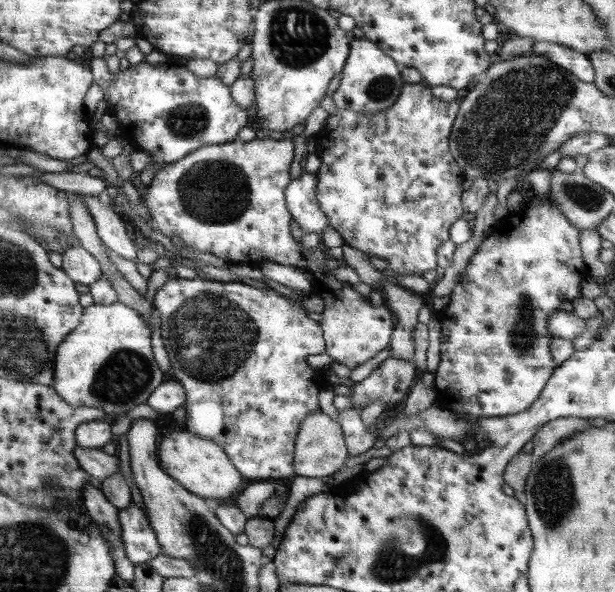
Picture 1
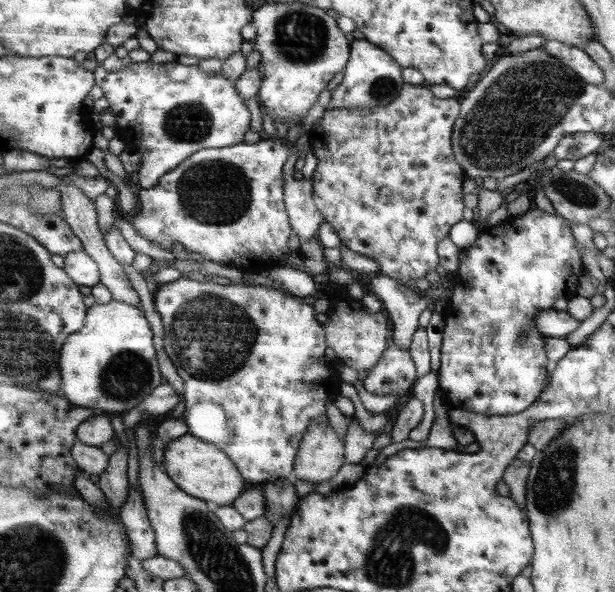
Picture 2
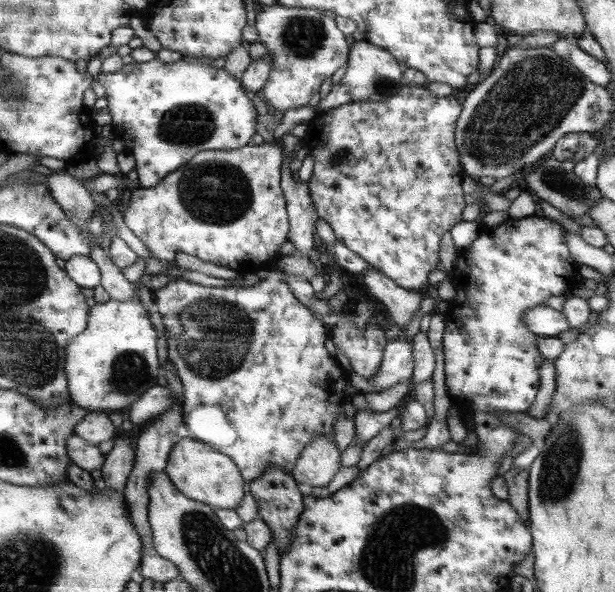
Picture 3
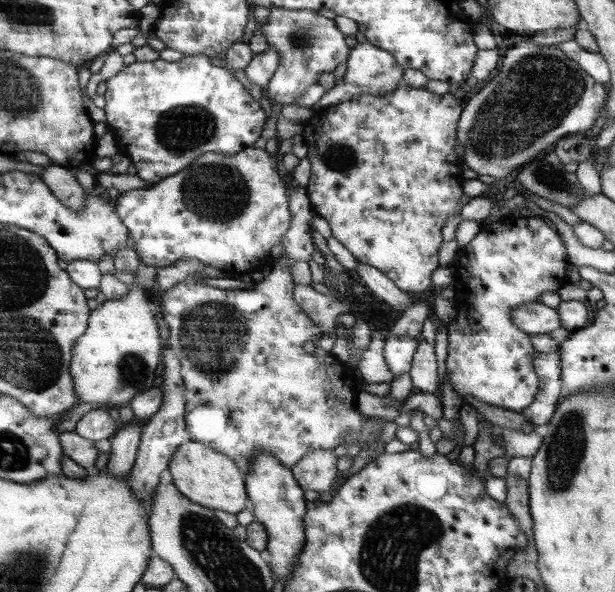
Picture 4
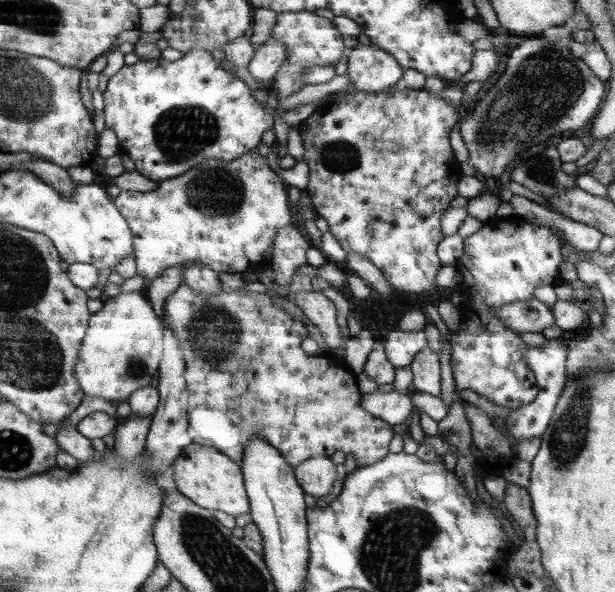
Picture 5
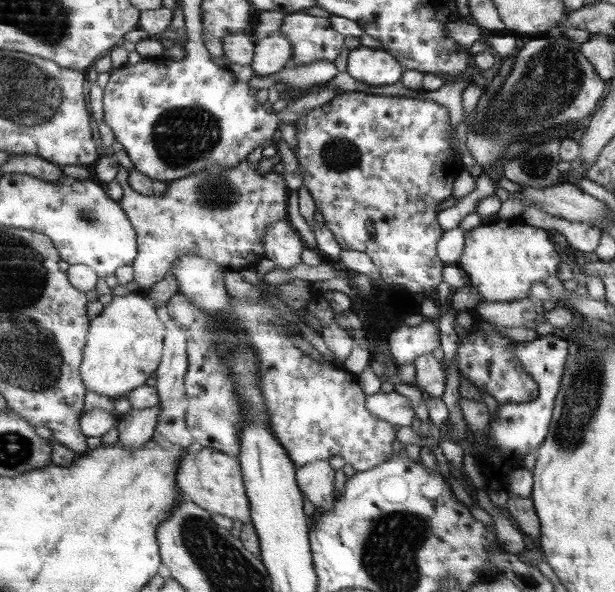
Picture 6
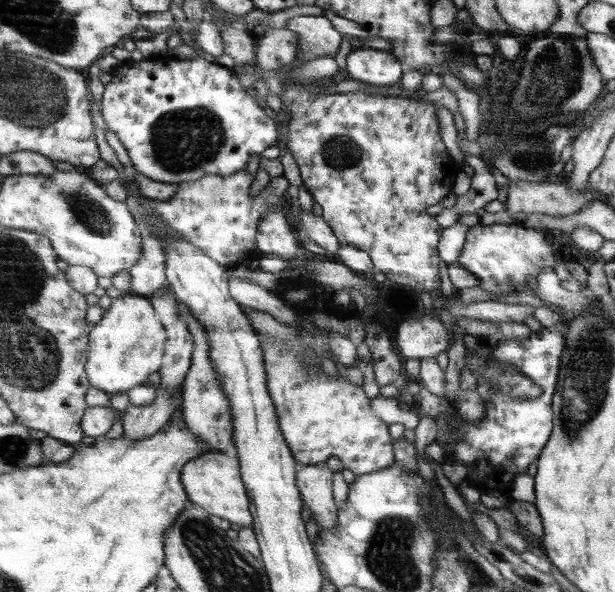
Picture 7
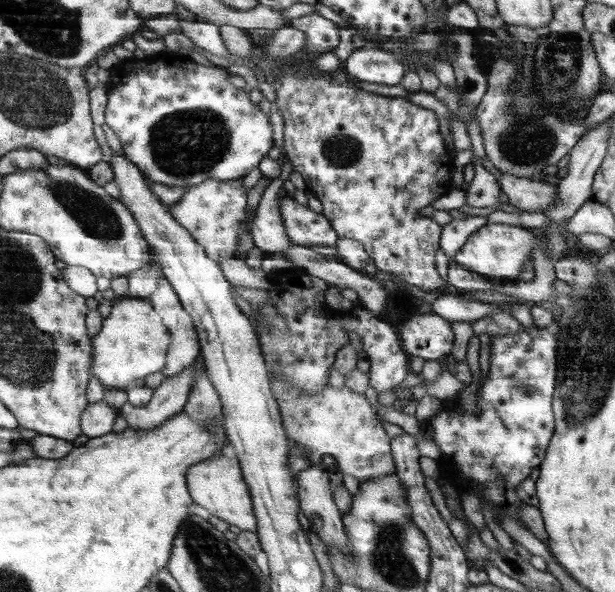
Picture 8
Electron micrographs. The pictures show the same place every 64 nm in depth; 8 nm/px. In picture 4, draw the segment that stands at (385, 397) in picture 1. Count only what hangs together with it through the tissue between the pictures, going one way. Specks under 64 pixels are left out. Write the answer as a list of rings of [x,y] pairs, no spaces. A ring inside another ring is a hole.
[[[385,333],[384,359],[392,372],[392,379],[408,372],[412,366],[412,355],[416,352],[417,337]]]

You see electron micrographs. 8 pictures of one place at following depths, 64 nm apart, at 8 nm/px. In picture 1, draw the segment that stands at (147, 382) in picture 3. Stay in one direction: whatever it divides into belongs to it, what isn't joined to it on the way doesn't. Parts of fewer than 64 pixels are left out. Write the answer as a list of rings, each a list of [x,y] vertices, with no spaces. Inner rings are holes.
[[[115,301],[108,305],[95,304],[85,307],[80,324],[57,344],[53,360],[54,382],[49,387],[71,407],[100,408],[105,414],[125,414],[135,406],[143,404],[148,396],[163,382],[159,368],[151,356],[151,330],[145,325],[135,309]]]

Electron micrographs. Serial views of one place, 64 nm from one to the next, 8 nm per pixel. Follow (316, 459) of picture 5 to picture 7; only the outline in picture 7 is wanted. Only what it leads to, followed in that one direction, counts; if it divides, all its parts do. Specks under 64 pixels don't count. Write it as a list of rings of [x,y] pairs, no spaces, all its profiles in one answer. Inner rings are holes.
[[[325,463],[304,466],[295,471],[297,488],[301,492],[307,510],[311,512],[311,520],[315,520],[318,530],[331,532],[335,528],[337,508],[331,495],[332,471]]]

